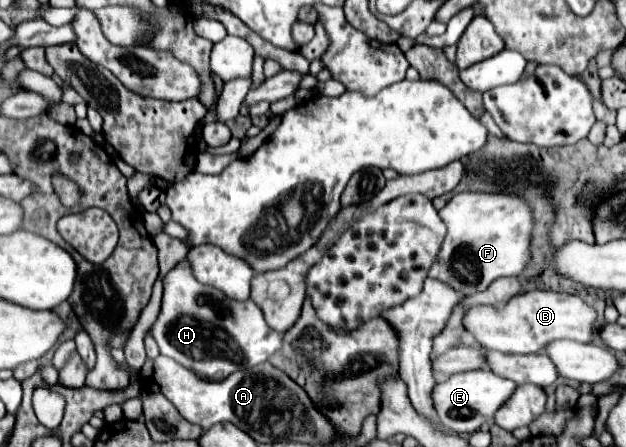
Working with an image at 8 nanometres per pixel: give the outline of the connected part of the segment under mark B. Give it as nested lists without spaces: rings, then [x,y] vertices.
[[[533,290],[525,294],[521,292],[503,306],[471,306],[465,310],[463,326],[473,334],[477,344],[503,354],[543,352],[549,342],[561,338],[587,344],[597,334],[595,310],[591,306],[587,306],[579,296],[547,290]]]

